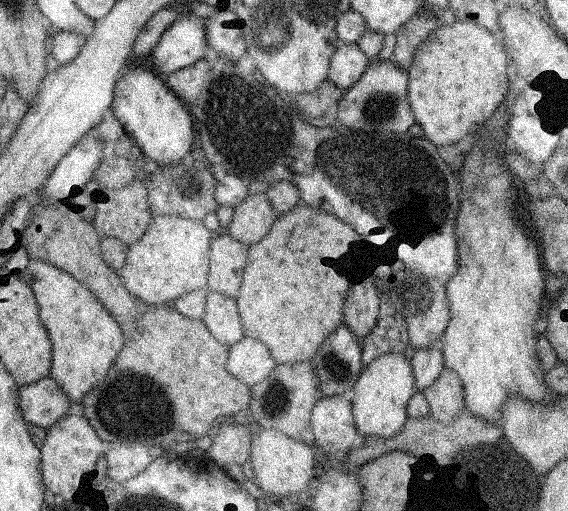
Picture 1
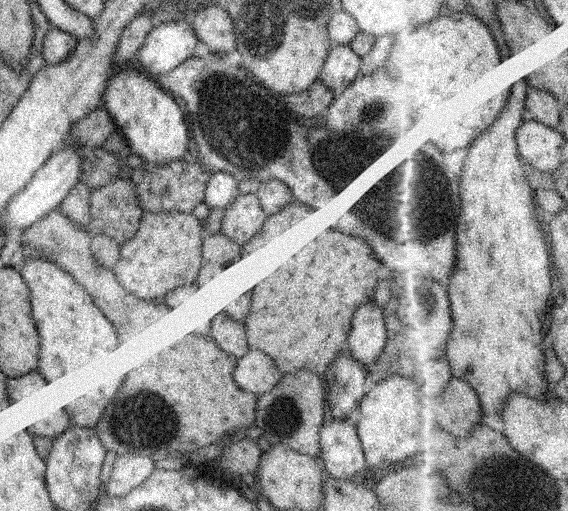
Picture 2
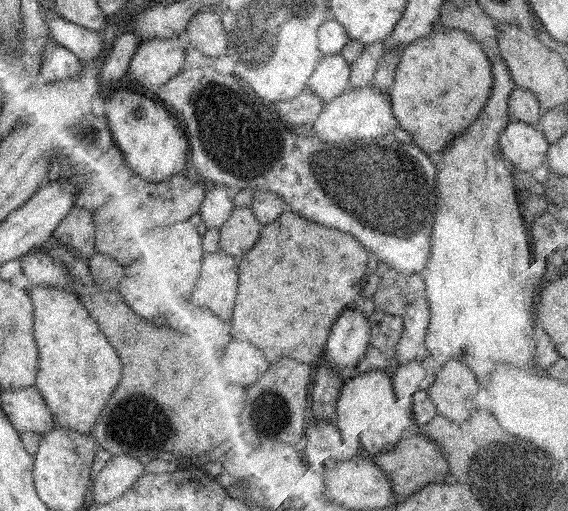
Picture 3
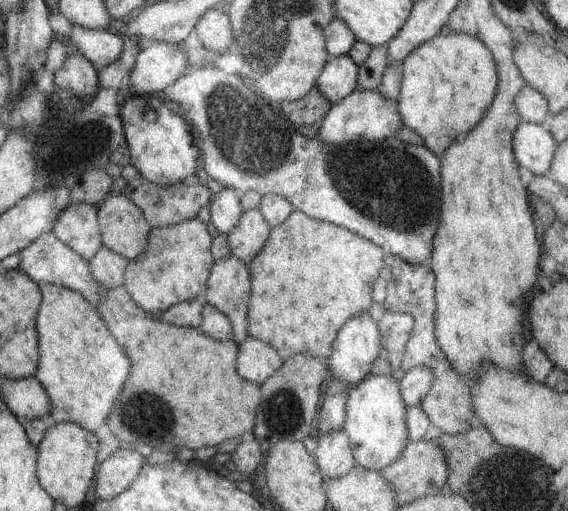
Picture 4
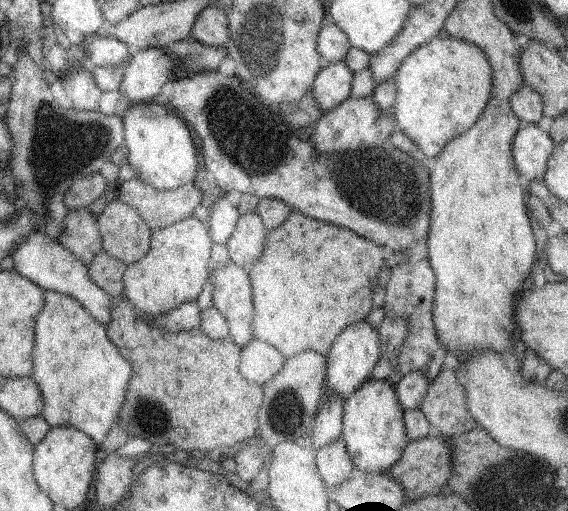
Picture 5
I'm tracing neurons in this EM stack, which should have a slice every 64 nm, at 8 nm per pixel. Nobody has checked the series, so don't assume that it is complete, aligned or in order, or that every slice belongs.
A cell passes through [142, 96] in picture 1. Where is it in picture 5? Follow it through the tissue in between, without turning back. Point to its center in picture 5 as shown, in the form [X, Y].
[159, 147]

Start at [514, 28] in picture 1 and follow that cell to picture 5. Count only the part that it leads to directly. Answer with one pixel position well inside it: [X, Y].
[542, 68]

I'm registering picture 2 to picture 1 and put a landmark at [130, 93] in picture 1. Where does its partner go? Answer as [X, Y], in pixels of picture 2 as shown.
[122, 86]

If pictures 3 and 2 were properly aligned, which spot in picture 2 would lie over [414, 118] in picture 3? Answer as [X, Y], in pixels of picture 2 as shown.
[418, 105]

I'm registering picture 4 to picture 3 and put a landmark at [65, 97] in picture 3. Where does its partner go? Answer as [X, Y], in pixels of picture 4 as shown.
[76, 95]

